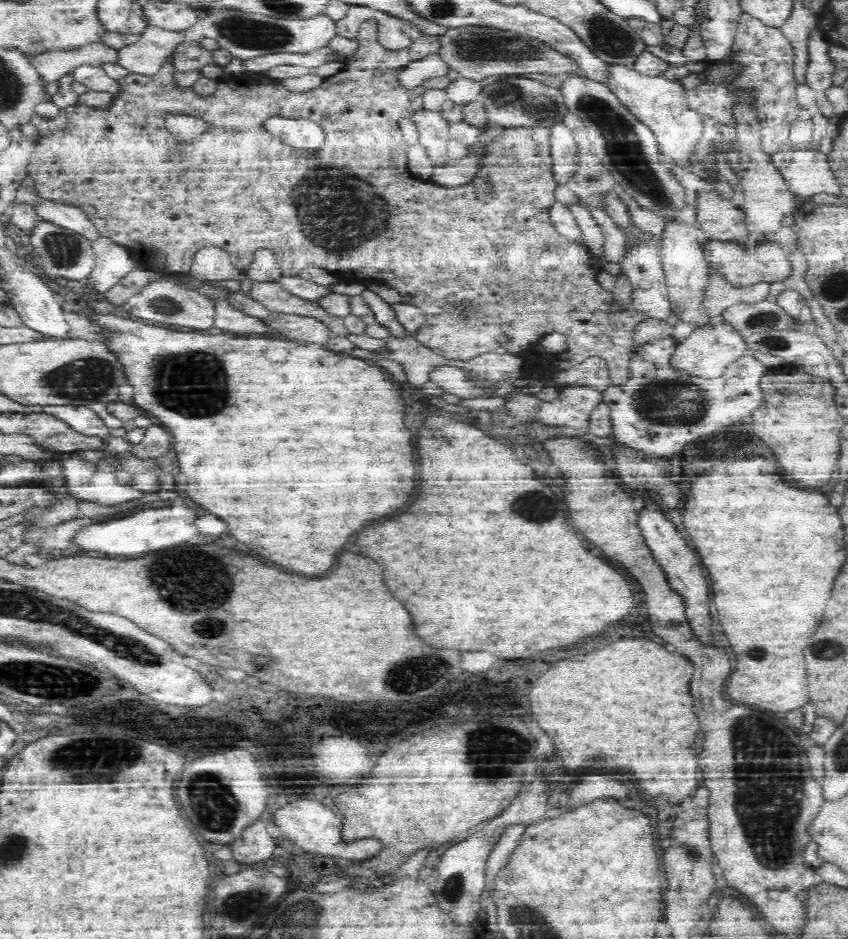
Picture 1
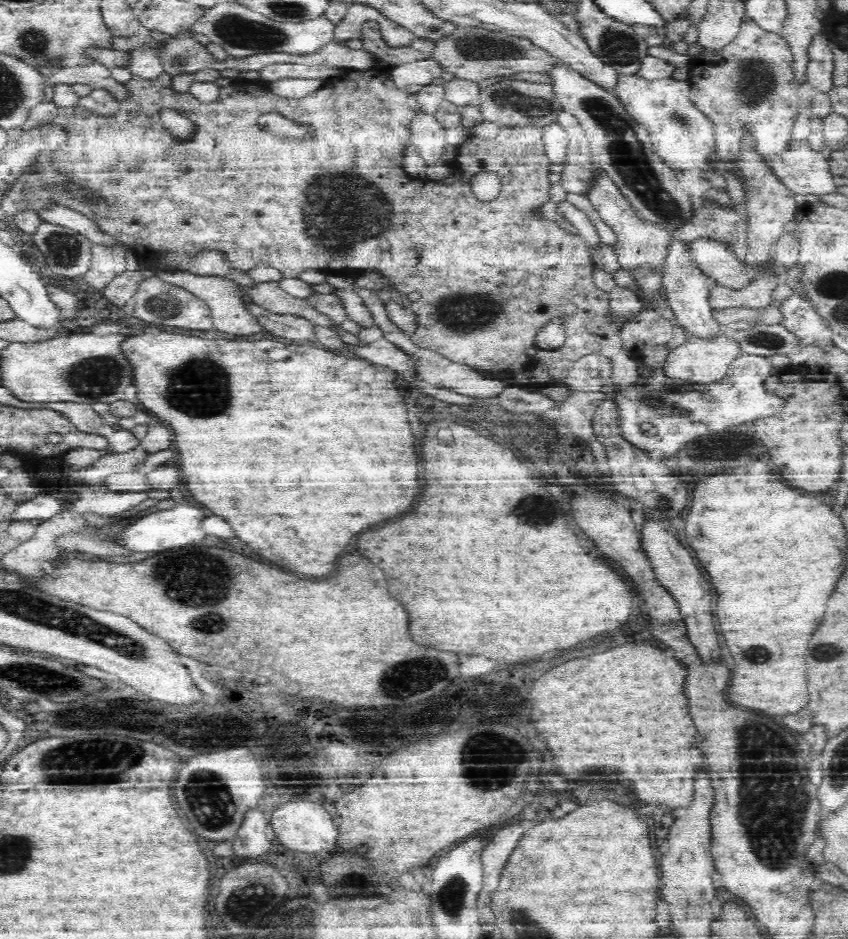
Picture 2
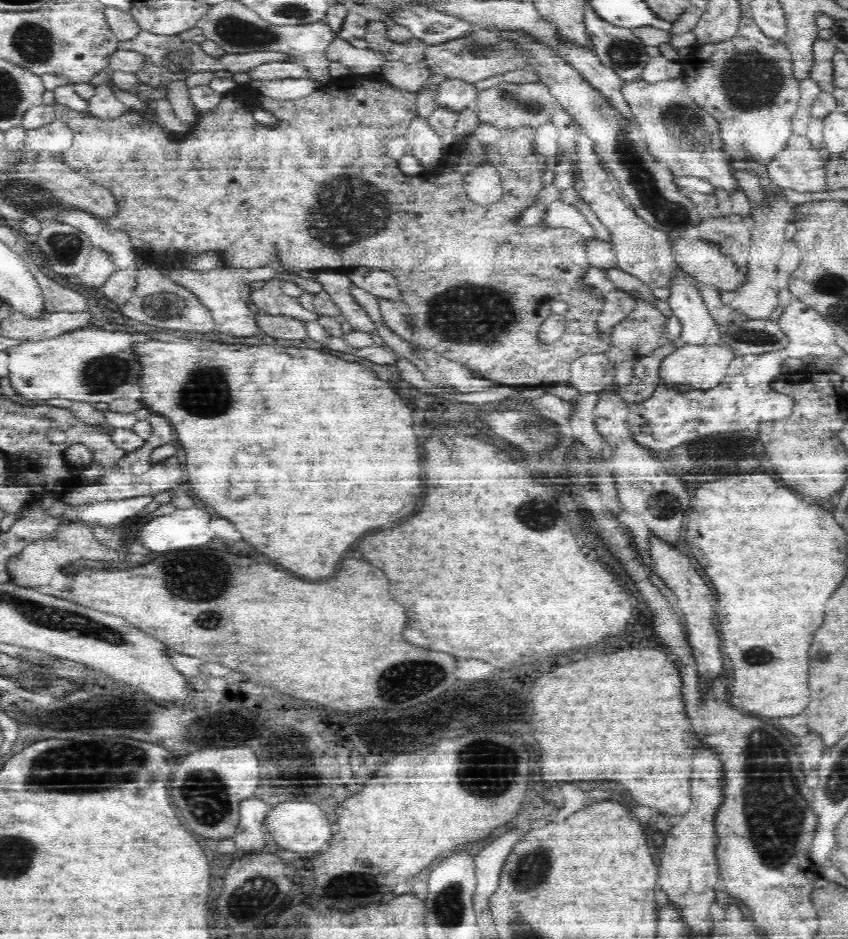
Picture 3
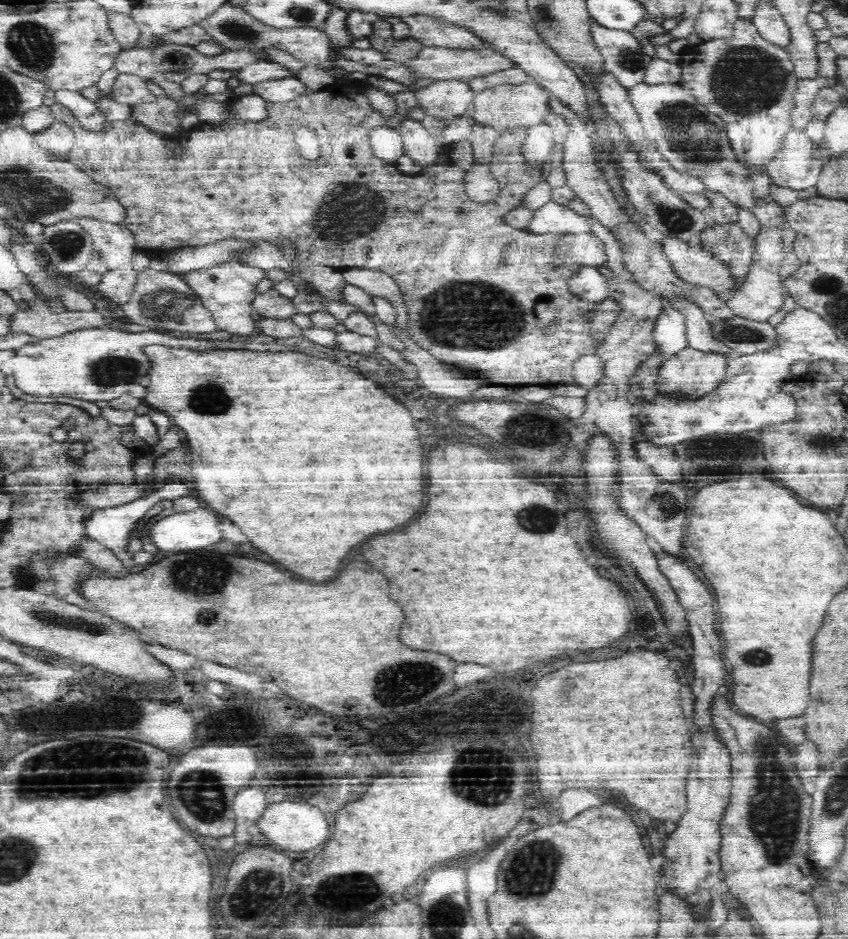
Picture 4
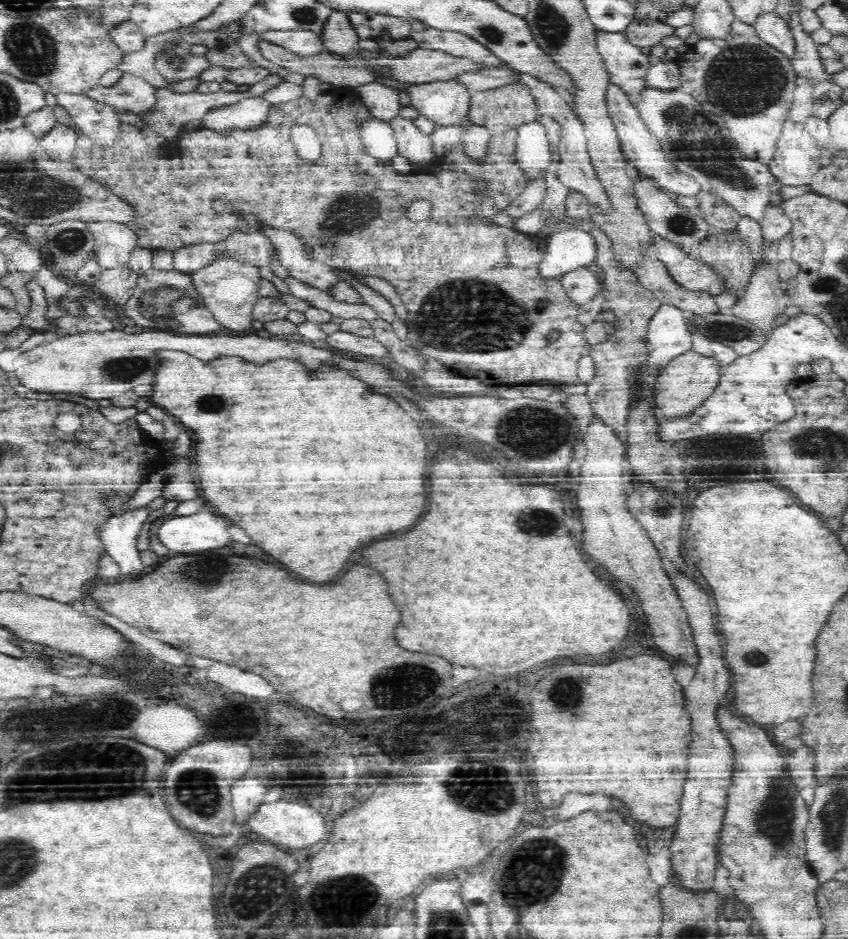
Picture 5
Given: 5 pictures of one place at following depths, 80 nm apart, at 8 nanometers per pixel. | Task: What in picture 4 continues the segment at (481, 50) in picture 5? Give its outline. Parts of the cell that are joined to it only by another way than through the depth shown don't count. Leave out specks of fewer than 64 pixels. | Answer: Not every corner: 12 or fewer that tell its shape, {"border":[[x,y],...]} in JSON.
{"border":[[420,13],[398,16],[425,47],[479,46],[465,24]]}

